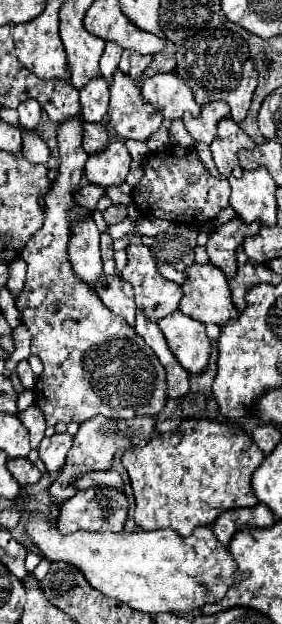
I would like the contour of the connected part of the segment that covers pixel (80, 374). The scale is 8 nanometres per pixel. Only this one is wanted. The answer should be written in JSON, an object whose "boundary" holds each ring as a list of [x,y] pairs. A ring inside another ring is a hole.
{"boundary":[[[72,118],[72,120],[66,120],[64,124],[60,124],[58,128],[58,150],[60,150],[60,168],[58,168],[58,176],[56,180],[50,184],[50,196],[46,196],[46,212],[44,212],[44,226],[40,228],[40,232],[36,232],[36,236],[32,236],[28,240],[28,244],[24,246],[24,252],[20,252],[20,256],[26,260],[28,264],[28,272],[26,272],[26,284],[22,288],[22,292],[18,294],[16,298],[16,308],[20,312],[20,320],[22,324],[30,330],[32,334],[32,354],[36,354],[42,364],[44,364],[44,372],[38,376],[36,380],[36,386],[34,386],[34,404],[44,412],[46,416],[46,424],[48,426],[54,426],[58,422],[86,422],[90,420],[92,416],[96,414],[102,414],[106,418],[136,418],[136,416],[156,416],[164,404],[166,404],[166,370],[164,366],[160,364],[160,360],[156,358],[154,350],[150,346],[146,346],[144,338],[140,334],[136,334],[136,330],[132,326],[126,324],[124,318],[112,314],[108,308],[104,308],[102,300],[96,296],[96,292],[92,292],[92,288],[88,288],[86,284],[80,284],[80,280],[76,280],[76,274],[72,272],[72,266],[68,264],[68,252],[66,252],[66,246],[68,246],[68,238],[70,238],[70,220],[68,220],[68,212],[72,210],[72,204],[74,204],[74,192],[76,192],[76,186],[80,184],[80,178],[82,178],[82,172],[84,172],[84,164],[88,160],[88,154],[82,150],[82,120],[80,118]]]}

